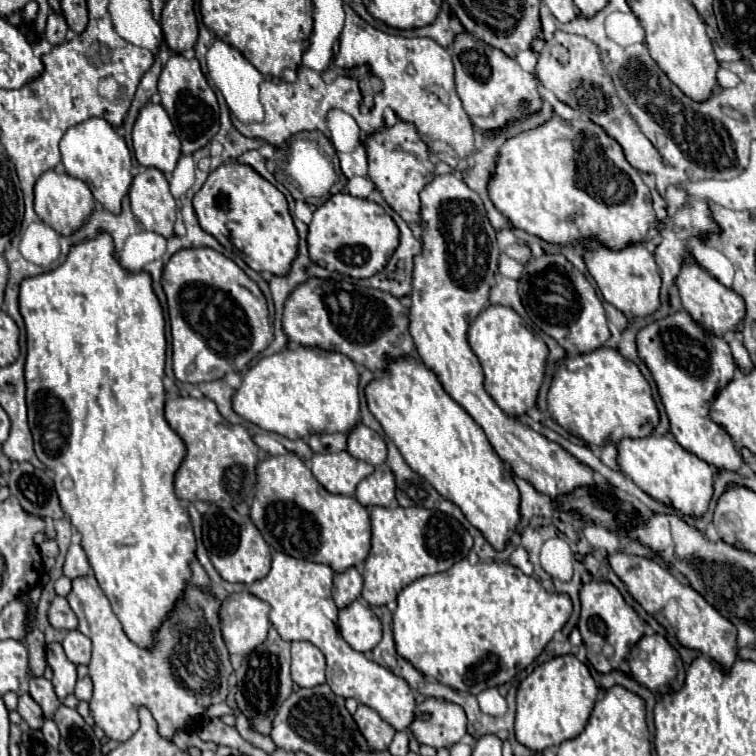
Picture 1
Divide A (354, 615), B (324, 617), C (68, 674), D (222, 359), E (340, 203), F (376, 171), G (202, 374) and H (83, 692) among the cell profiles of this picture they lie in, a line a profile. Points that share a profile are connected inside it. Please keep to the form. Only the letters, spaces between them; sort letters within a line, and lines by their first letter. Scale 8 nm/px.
A
B
C
D G
E
F
H

